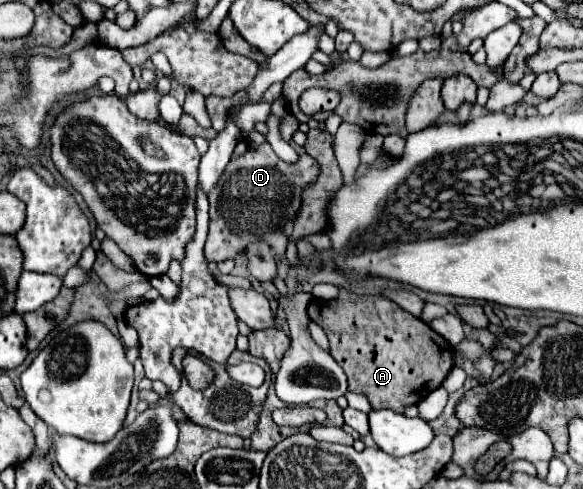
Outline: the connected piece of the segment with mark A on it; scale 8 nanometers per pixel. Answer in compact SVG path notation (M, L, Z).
M340 289L338 299L314 299L306 311L326 331L330 353L348 375L348 389L366 395L372 409L390 407L402 413L406 407L418 405L442 385L454 367L454 347L422 319L386 297L360 297Z

